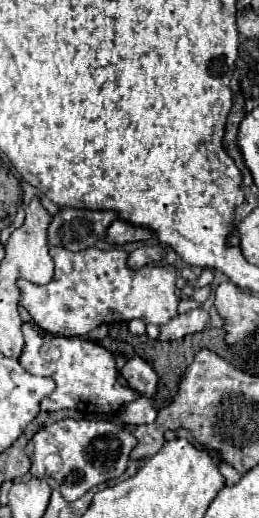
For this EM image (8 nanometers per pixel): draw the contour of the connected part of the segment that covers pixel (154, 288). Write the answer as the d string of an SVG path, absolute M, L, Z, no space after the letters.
M50 247L54 259L54 277L46 285L34 285L26 279L18 281L20 305L30 313L34 325L50 335L84 337L102 323L140 319L144 323L164 325L178 311L176 297L176 267L146 265L138 271L126 267L126 251L122 249L84 249L78 253L62 247Z

